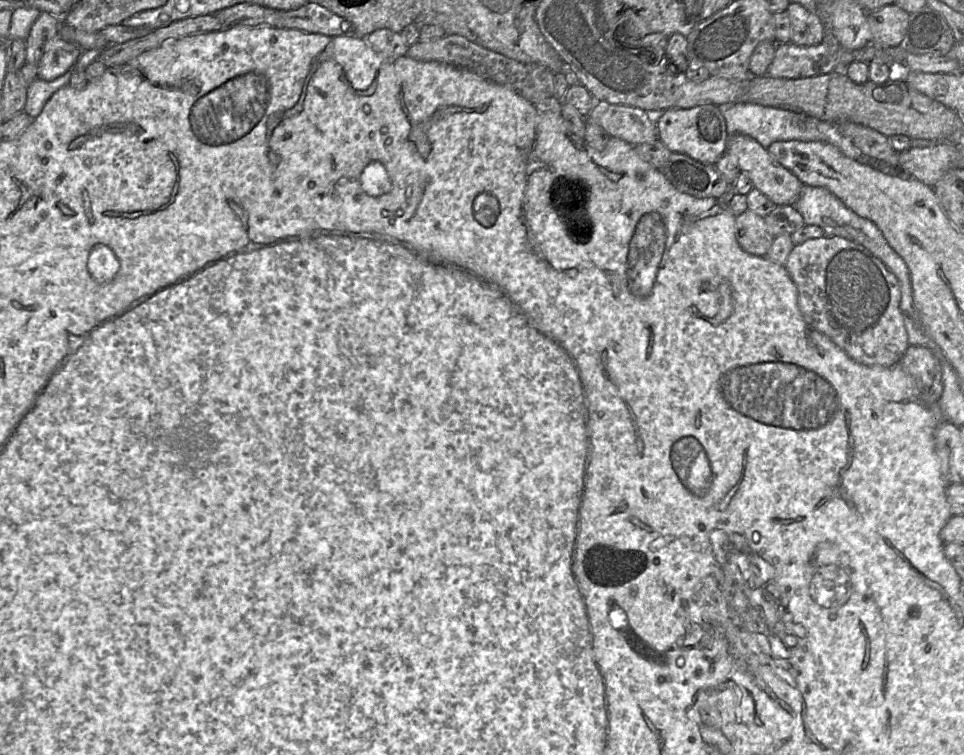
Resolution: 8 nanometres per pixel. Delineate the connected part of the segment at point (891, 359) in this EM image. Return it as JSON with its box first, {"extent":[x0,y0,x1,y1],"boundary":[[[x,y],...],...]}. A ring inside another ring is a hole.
{"extent":[785,236,908,365],"boundary":[[[823,236],[795,245],[785,263],[798,289],[798,305],[806,323],[829,337],[853,361],[866,365],[896,365],[908,348],[900,310],[901,291],[896,276],[866,247],[839,236]]]}

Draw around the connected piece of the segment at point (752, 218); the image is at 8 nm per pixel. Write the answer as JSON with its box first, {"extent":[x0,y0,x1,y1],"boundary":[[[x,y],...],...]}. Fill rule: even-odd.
{"extent":[735,210,774,257],"boundary":[[[750,210],[736,217],[735,236],[744,251],[757,257],[765,257],[774,241],[764,217]]]}

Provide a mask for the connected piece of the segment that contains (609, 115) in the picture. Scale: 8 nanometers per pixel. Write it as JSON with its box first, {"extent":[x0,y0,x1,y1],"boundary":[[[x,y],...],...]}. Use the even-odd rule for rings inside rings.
{"extent":[586,100,658,145],"boundary":[[[595,100],[595,105],[586,118],[600,125],[611,137],[631,145],[658,139],[654,116],[638,107]]]}

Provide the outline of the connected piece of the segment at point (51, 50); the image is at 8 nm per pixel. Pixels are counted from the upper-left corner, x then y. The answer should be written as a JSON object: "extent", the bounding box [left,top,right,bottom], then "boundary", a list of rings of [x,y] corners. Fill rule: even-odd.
{"extent":[37,36,81,80],"boundary":[[[57,36],[46,45],[37,66],[37,78],[55,80],[74,67],[81,52],[76,44]]]}

